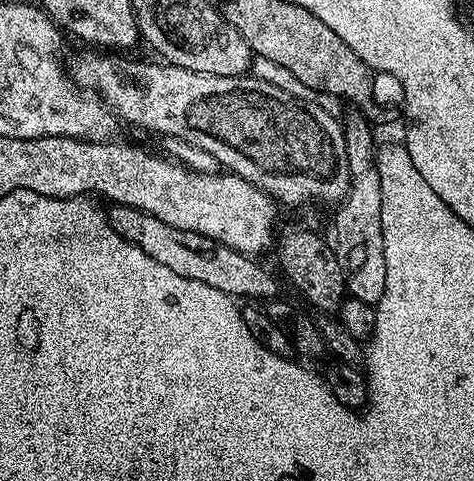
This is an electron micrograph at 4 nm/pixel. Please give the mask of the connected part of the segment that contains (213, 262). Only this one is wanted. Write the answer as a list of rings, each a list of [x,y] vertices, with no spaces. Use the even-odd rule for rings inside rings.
[[[110,203],[107,208],[109,225],[119,238],[139,246],[147,258],[155,258],[167,270],[175,270],[183,278],[191,278],[195,282],[203,282],[203,286],[215,286],[223,294],[234,298],[246,296],[249,302],[268,302],[278,295],[277,280],[254,257],[244,256],[241,252],[231,250],[203,234],[195,234],[191,230],[179,230],[179,226],[171,226],[167,222],[159,222],[151,214],[143,210],[135,210],[131,206]]]

